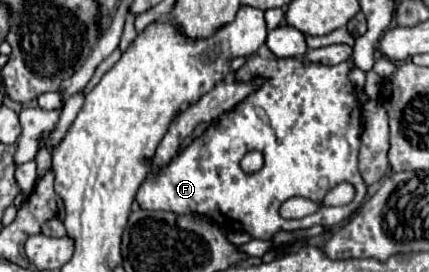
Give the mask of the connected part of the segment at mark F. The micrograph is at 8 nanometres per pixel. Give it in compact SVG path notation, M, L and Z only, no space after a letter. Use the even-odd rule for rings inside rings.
M253 55L247 63L235 73L237 79L249 81L255 75L267 77L267 83L251 93L245 101L241 101L233 111L223 113L223 117L209 127L199 139L193 141L179 157L175 157L169 165L161 169L159 175L151 173L141 189L137 191L135 201L141 209L163 209L173 211L177 215L197 213L213 223L217 223L225 231L235 231L235 223L239 229L247 231L255 239L273 239L279 231L299 231L309 229L313 225L331 227L335 223L345 221L353 215L353 211L363 203L367 187L357 169L359 155L359 135L361 135L361 105L357 99L357 91L349 81L349 73L355 67L353 59L347 59L339 65L305 65L297 59L261 59ZM251 149L259 149L265 157L263 169L257 173L243 173L239 161ZM339 183L351 183L355 187L355 199L343 207L321 207L317 213L307 215L305 219L283 219L279 215L279 207L291 197L307 197L311 201L321 203L327 191L331 191Z

